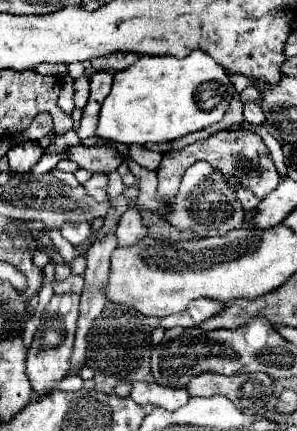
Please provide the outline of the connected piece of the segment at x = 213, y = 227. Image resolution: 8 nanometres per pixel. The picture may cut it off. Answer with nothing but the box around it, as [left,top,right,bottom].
[159,163,243,237]

